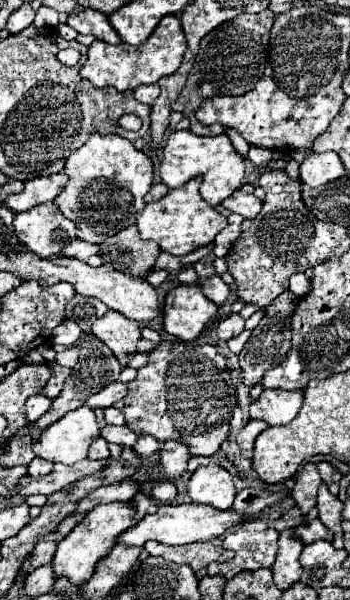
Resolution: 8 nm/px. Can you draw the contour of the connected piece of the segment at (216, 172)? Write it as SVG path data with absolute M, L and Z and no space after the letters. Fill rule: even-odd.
M176 130L170 134L160 164L160 178L168 188L184 186L188 180L202 176L202 198L210 206L218 206L224 198L228 198L234 190L242 186L244 180L244 158L232 148L230 138L226 134L220 136L196 136L190 130Z

